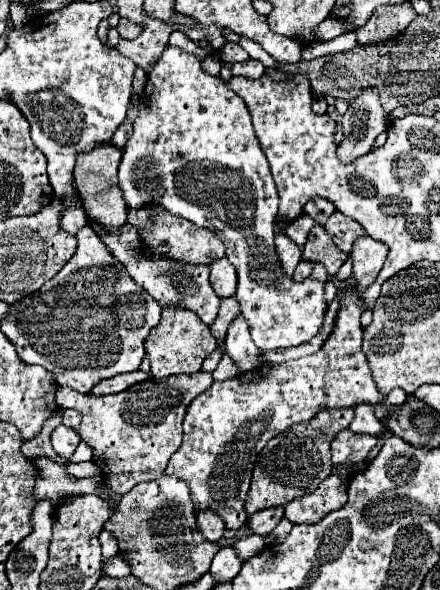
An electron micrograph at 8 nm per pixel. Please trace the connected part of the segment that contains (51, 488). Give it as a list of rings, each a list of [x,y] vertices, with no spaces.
[[[39,457],[33,461],[39,467],[39,475],[35,481],[35,493],[33,493],[37,499],[47,499],[57,505],[65,497],[97,493],[101,489],[97,479],[73,479],[65,473],[63,465],[51,459]]]

